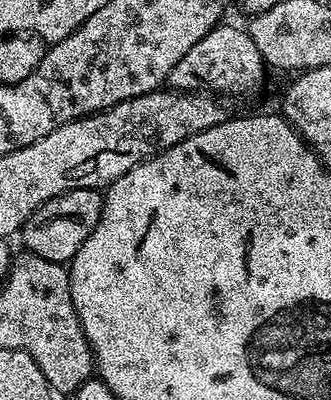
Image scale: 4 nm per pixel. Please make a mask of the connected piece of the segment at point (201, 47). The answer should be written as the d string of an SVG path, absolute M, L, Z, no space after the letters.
M220 23L205 39L193 43L191 50L173 67L169 85L175 91L210 91L219 93L255 93L263 85L265 66L261 51L253 44L246 28Z

